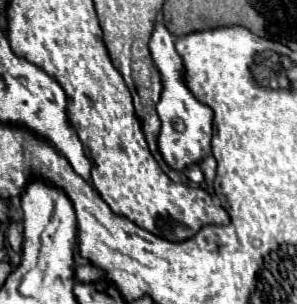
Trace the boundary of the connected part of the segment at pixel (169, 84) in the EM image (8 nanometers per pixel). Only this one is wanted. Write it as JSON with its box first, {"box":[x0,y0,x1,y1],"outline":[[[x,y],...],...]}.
{"box":[149,18,213,170],"outline":[[[159,18],[157,24],[155,24],[155,30],[151,34],[151,40],[149,40],[149,50],[151,50],[151,56],[153,56],[153,62],[157,66],[157,70],[161,72],[161,78],[163,78],[163,94],[161,94],[161,100],[157,104],[157,114],[161,118],[161,134],[159,134],[159,150],[163,154],[163,160],[173,168],[173,170],[183,170],[185,166],[191,166],[191,164],[197,164],[199,160],[203,160],[205,156],[211,154],[211,136],[213,136],[213,110],[207,106],[207,104],[201,104],[191,92],[189,88],[185,86],[183,82],[183,60],[181,56],[177,54],[175,46],[175,36],[165,28],[163,20]]]}

